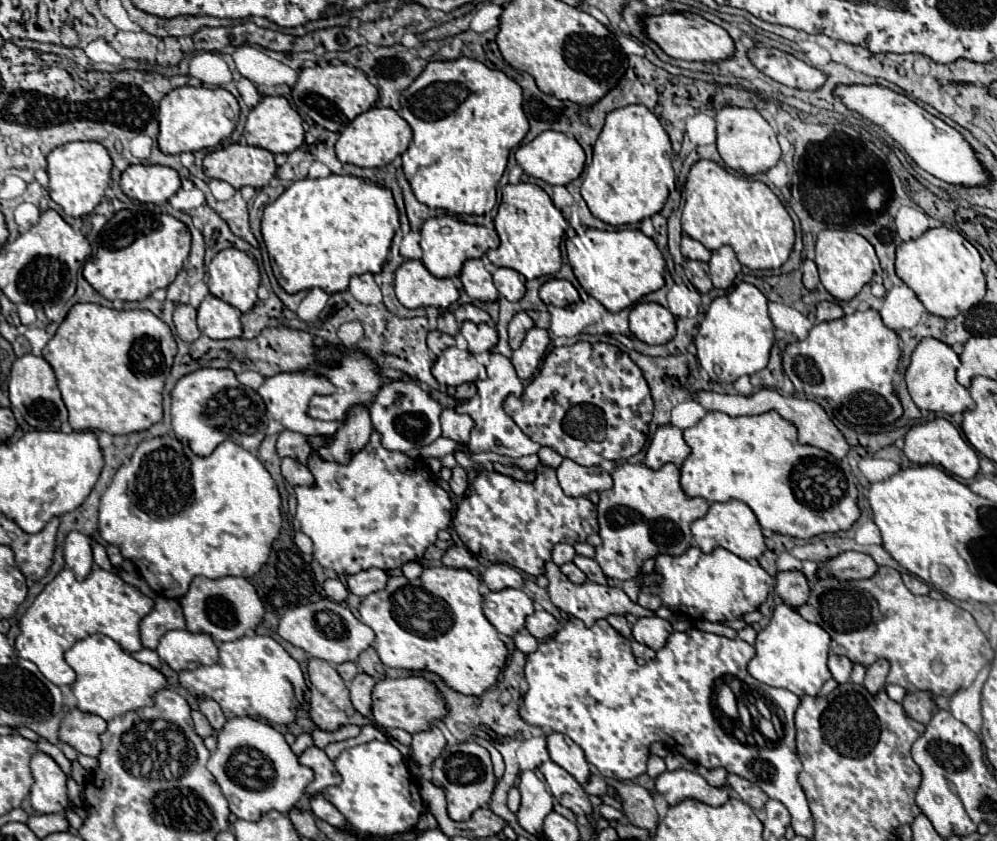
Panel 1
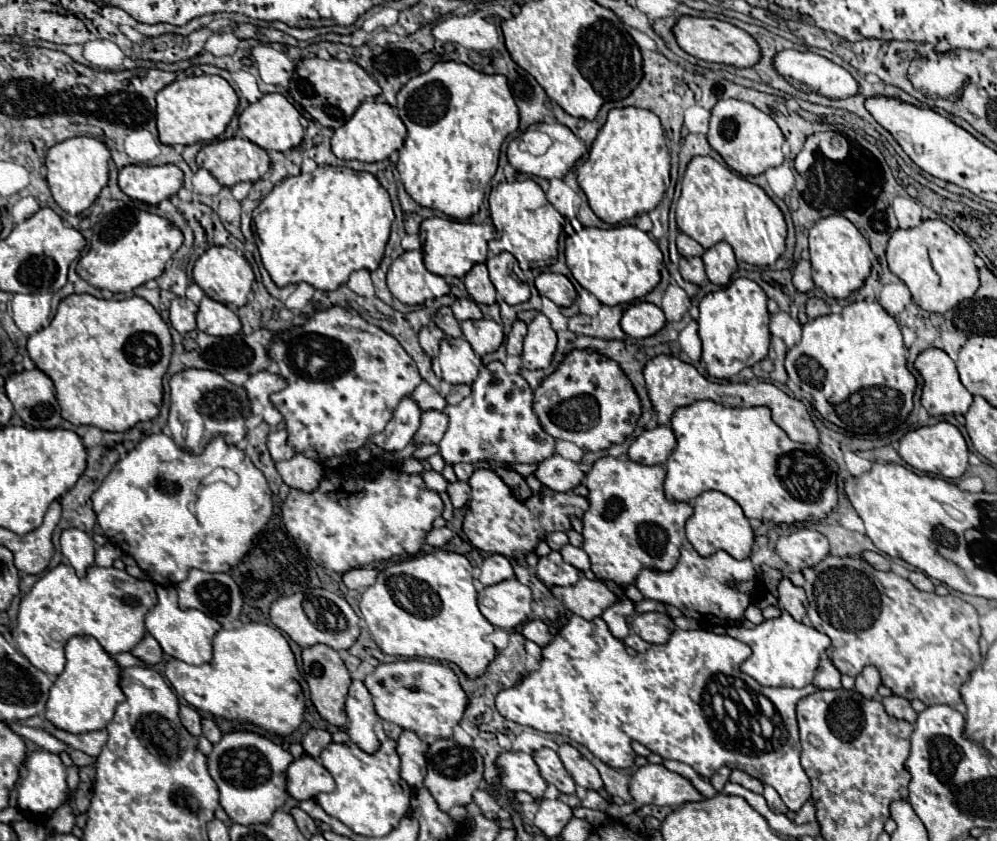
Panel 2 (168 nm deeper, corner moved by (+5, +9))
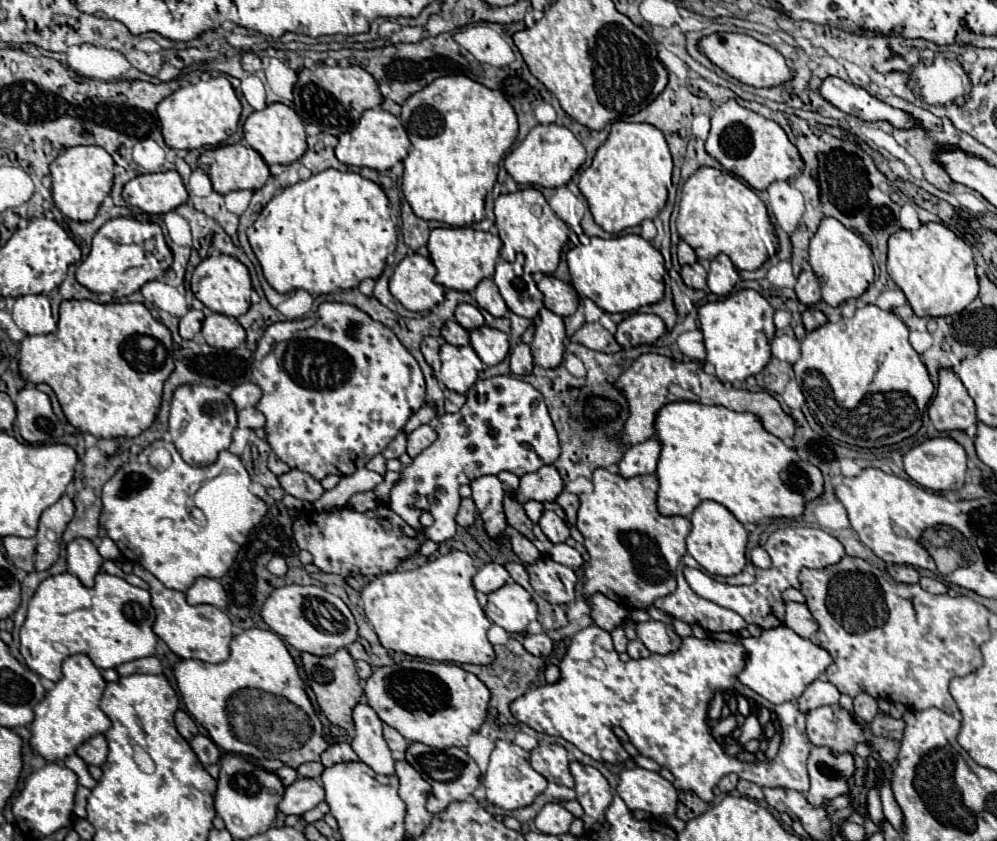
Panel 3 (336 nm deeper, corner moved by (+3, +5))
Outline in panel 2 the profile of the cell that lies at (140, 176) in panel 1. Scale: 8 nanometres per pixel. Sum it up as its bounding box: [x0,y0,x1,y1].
[118,164,182,204]

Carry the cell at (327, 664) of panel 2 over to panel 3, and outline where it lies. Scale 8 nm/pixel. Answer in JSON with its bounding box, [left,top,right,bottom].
[302,648,362,730]

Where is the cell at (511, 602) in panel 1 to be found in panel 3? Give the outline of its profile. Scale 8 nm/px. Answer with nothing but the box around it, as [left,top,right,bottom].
[486,584,538,634]

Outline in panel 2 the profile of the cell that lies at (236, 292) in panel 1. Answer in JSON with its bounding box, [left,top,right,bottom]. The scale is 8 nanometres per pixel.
[192,246,254,310]

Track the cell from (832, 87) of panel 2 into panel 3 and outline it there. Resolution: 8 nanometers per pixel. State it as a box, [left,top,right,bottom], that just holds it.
[820,76,920,130]

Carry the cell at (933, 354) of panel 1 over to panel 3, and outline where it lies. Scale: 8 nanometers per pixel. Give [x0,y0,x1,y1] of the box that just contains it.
[928,370,976,430]

